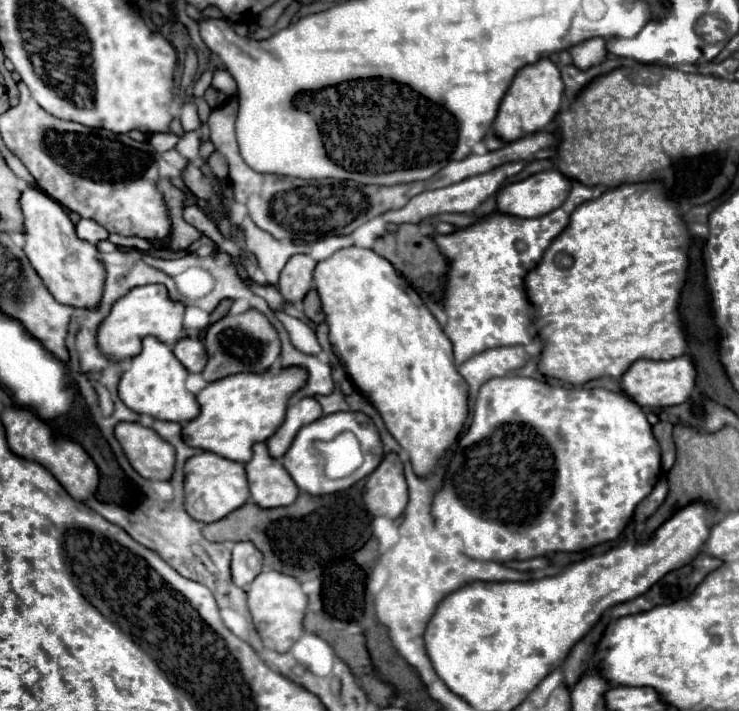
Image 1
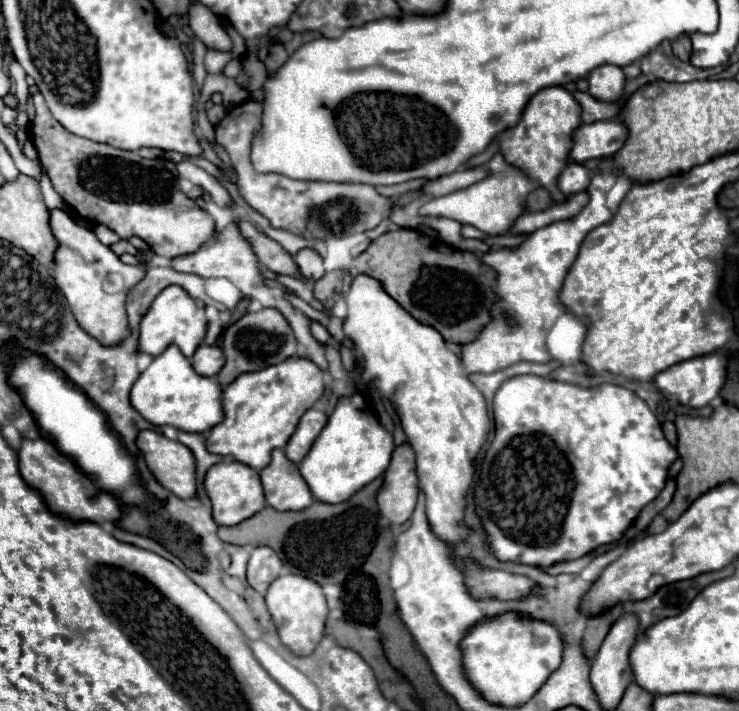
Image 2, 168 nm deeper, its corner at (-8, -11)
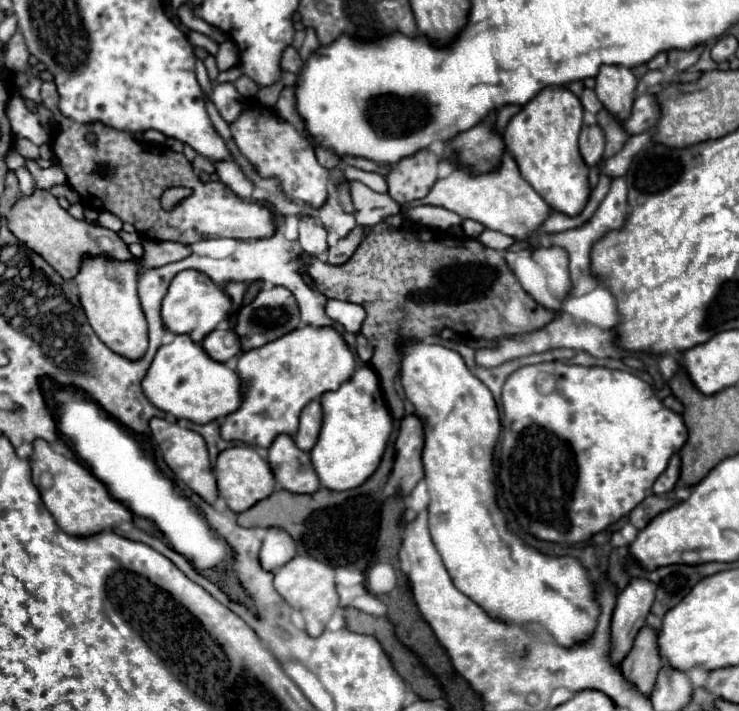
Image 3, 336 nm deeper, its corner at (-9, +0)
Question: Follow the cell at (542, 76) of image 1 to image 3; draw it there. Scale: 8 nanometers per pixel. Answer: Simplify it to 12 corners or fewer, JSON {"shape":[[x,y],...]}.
{"shape":[[546,87],[504,129],[522,177],[558,213],[588,203],[582,103]]}

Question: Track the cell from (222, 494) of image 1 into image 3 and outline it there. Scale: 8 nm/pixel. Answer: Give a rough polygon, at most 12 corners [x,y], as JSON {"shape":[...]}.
{"shape":[[254,447],[216,459],[218,493],[236,513],[272,495],[276,481]]}

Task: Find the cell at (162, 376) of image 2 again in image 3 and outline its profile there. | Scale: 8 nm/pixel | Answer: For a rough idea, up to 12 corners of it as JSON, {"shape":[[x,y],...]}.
{"shape":[[176,335],[142,389],[176,419],[234,413],[240,375]]}

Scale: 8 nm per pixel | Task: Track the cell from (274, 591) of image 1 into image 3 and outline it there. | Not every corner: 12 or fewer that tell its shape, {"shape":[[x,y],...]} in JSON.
{"shape":[[296,555],[274,587],[322,635],[338,607],[334,569]]}

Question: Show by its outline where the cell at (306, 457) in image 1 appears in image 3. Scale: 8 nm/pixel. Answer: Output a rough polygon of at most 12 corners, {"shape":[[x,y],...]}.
{"shape":[[364,365],[320,403],[310,451],[320,483],[360,487],[380,465],[392,415]]}

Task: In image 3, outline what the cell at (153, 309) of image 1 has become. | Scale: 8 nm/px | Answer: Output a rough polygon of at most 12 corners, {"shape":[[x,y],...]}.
{"shape":[[182,271],[162,301],[168,331],[200,343],[232,299],[200,271]]}

